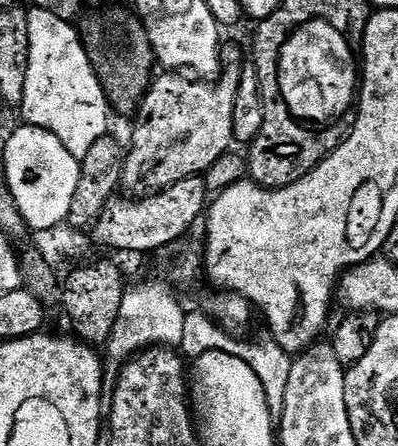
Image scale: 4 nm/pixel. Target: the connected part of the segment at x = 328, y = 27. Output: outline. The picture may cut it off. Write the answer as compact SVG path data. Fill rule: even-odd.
M312 20L309 34L313 32L313 40L305 40L301 42L301 46L297 46L297 58L301 58L301 64L297 60L297 74L293 80L297 82L285 82L285 88L279 88L279 96L282 98L294 118L302 120L307 124L315 124L311 122L331 122L334 118L339 118L347 109L354 107L357 102L357 91L361 86L361 74L357 69L357 54L353 51L352 43L348 42L347 37L341 32L337 32L337 28L333 24L322 20Z

